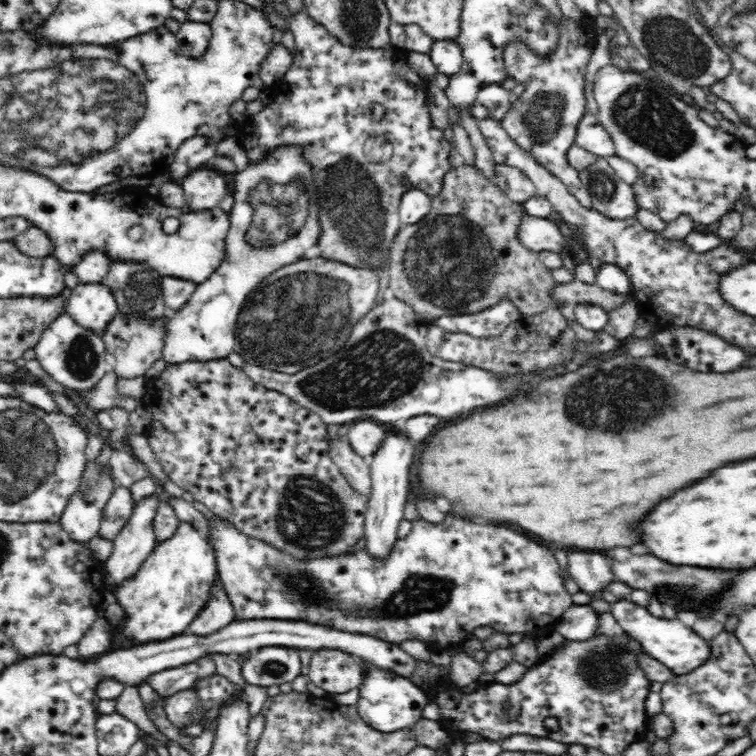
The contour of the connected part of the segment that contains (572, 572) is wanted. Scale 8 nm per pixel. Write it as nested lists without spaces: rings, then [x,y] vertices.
[[[570,552],[567,555],[569,575],[578,584],[580,591],[598,594],[608,584],[616,582],[610,568],[610,560],[606,556],[590,552]]]

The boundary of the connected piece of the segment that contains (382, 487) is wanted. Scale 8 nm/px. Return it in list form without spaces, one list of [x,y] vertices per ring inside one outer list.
[[[390,432],[384,434],[383,441],[369,458],[371,474],[371,491],[367,499],[365,514],[366,553],[374,557],[385,557],[398,540],[396,532],[401,520],[404,520],[404,506],[408,494],[408,474],[410,474],[410,458],[414,456],[414,442],[408,436]]]

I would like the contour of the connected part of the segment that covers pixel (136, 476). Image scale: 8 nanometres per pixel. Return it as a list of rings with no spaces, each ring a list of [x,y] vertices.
[[[114,449],[109,453],[111,457],[108,462],[116,484],[130,488],[134,482],[138,482],[146,476],[151,476],[146,465],[140,462],[132,452]]]

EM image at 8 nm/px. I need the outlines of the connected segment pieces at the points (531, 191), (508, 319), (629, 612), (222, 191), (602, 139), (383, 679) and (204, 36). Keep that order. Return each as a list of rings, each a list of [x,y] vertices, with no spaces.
[[[496,164],[495,181],[509,199],[522,204],[537,194],[534,183],[518,167]]]
[[[503,299],[499,304],[475,314],[447,315],[436,319],[436,326],[446,332],[466,332],[476,338],[500,336],[510,324],[520,322],[522,315],[514,303]]]
[[[627,600],[611,603],[611,613],[629,638],[639,642],[646,654],[667,666],[673,674],[683,675],[701,665],[704,658],[708,658],[708,641],[677,618],[656,618],[645,606]]]
[[[212,169],[194,170],[182,180],[184,202],[192,212],[215,209],[230,187],[229,177]]]
[[[586,111],[577,124],[575,144],[598,157],[616,155],[614,141],[608,131],[598,122],[597,115]]]
[[[369,674],[358,689],[359,699],[356,704],[358,714],[372,728],[385,733],[408,729],[415,725],[416,721],[422,718],[424,706],[430,702],[427,693],[420,690],[412,681],[405,683],[393,675]]]
[[[186,20],[175,35],[182,54],[190,59],[199,59],[208,53],[213,33],[209,23]]]

